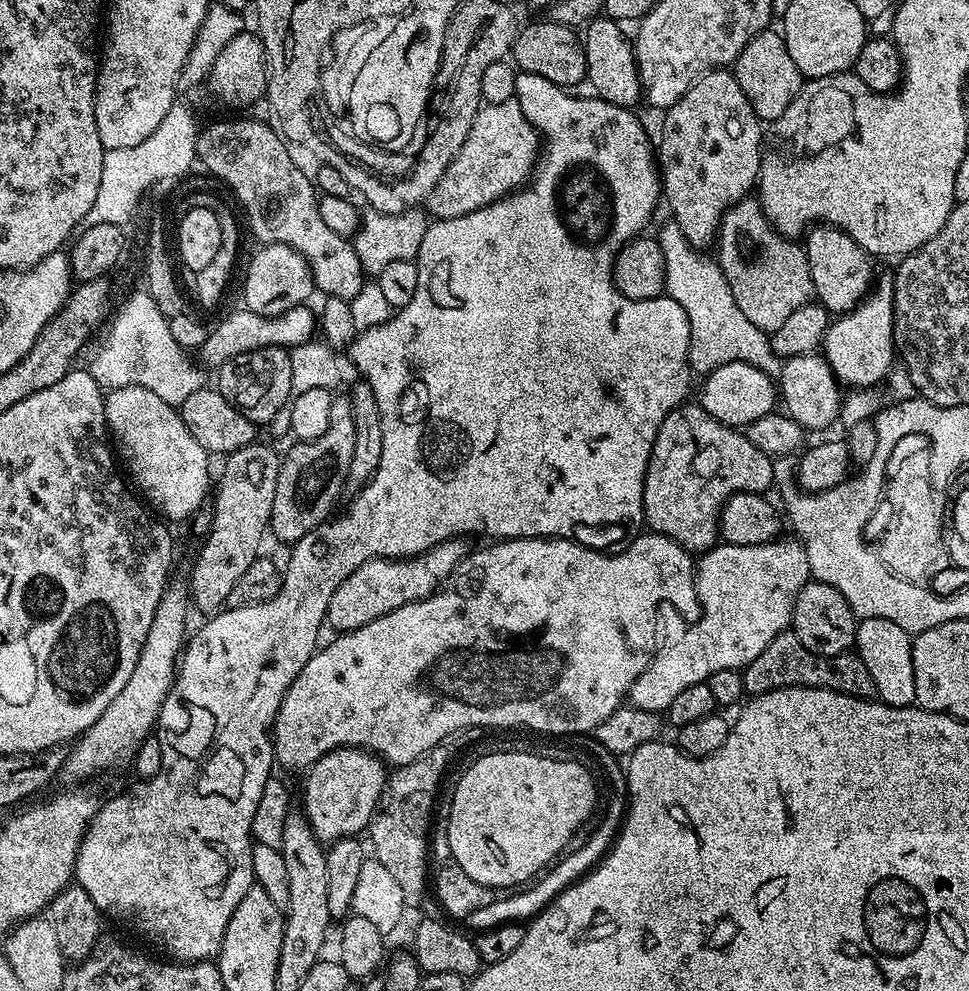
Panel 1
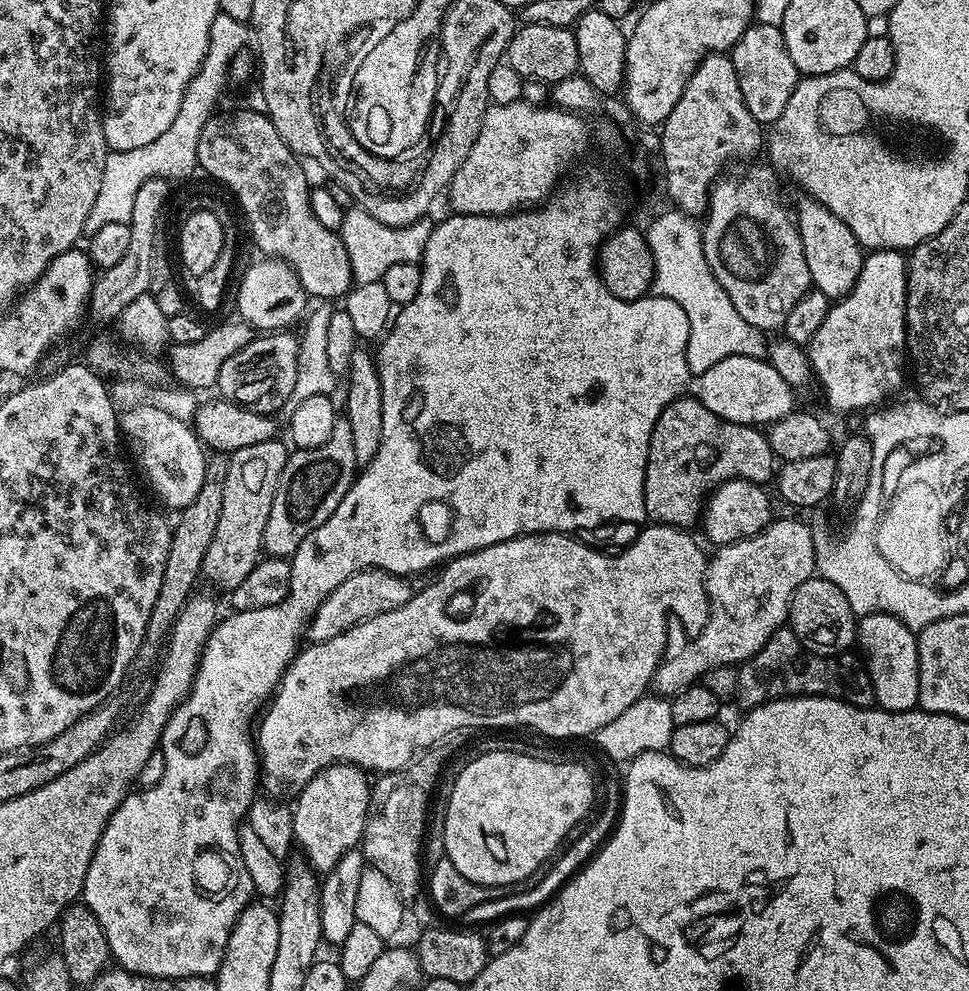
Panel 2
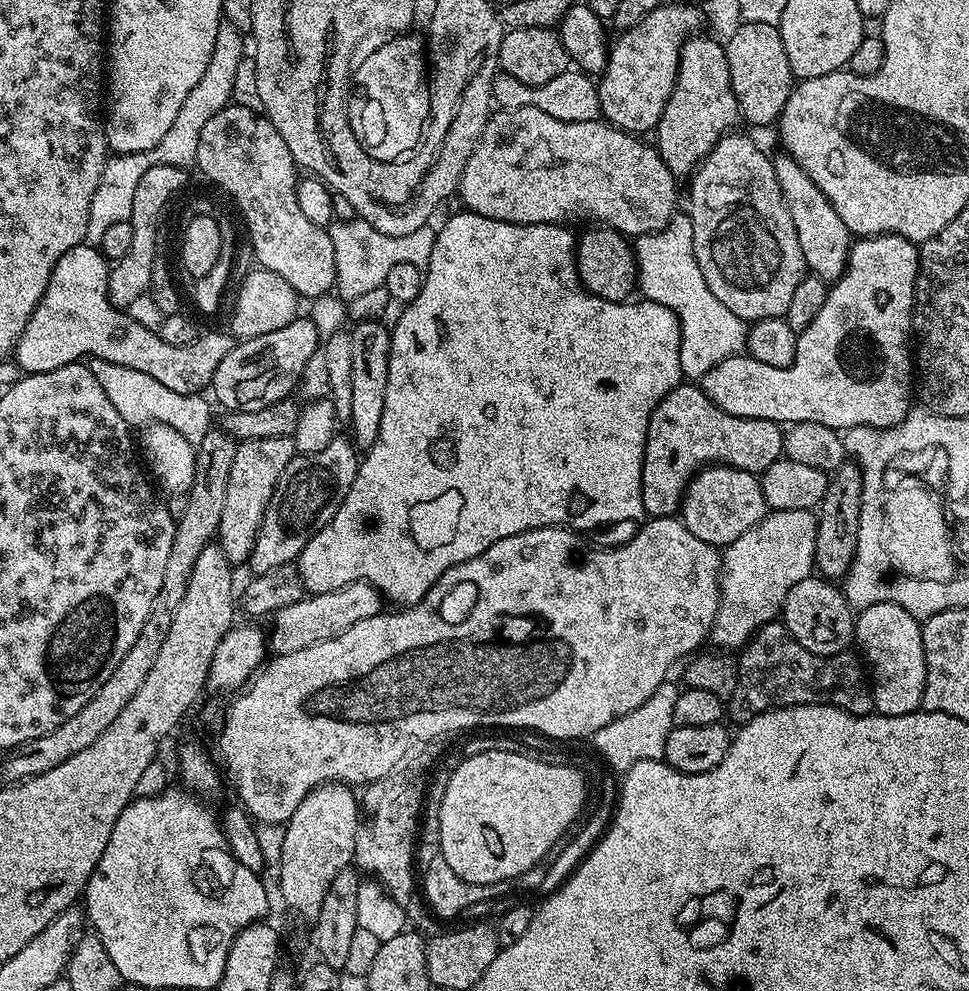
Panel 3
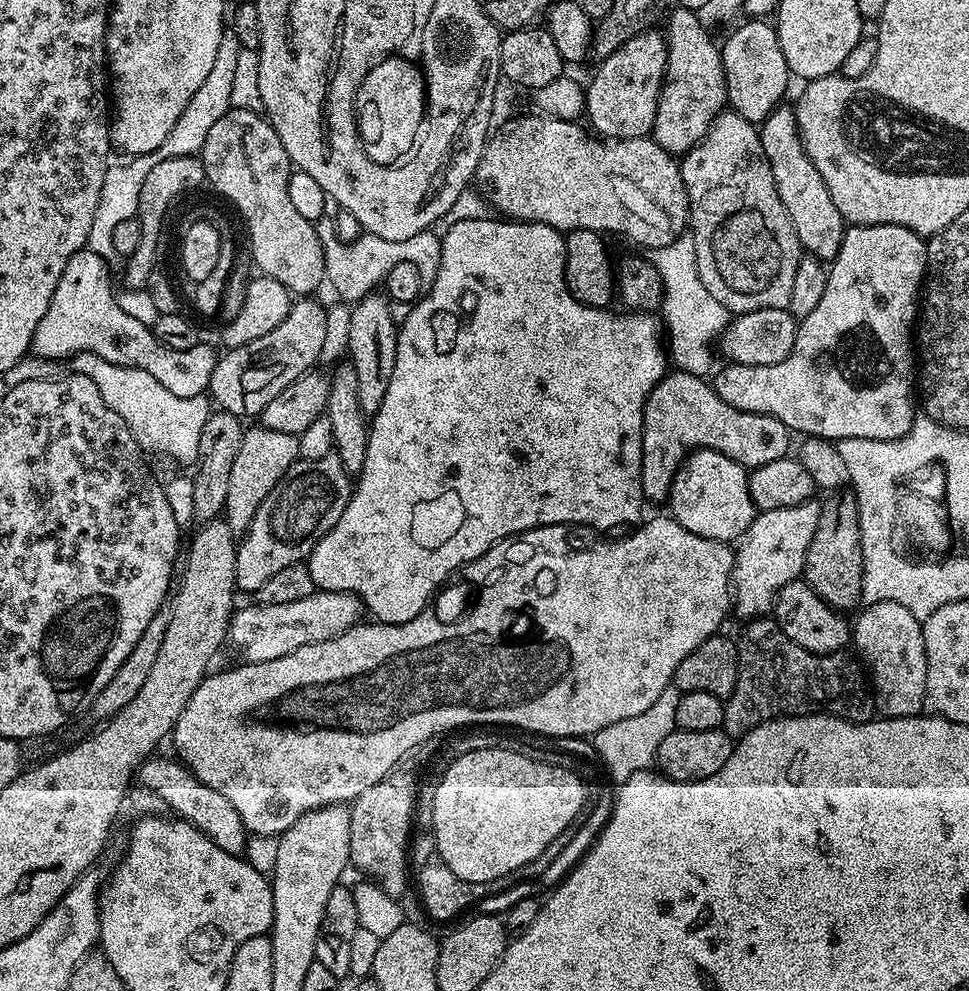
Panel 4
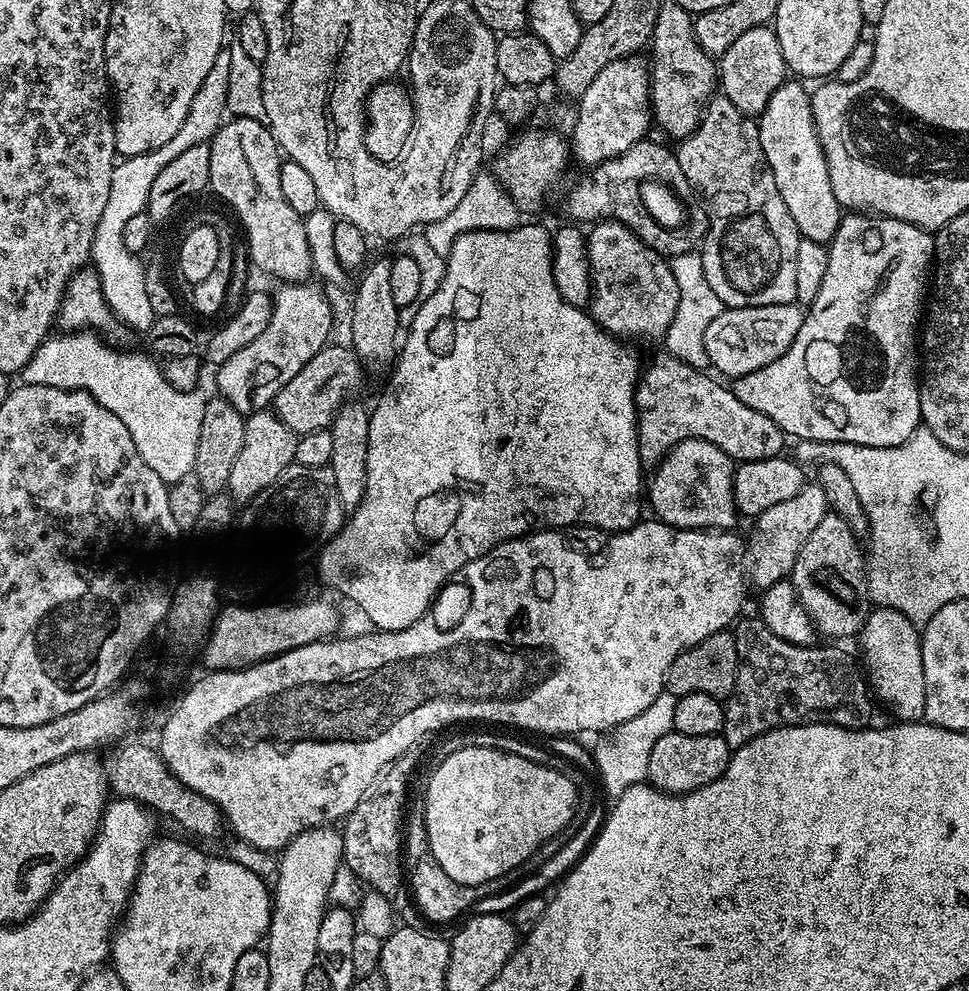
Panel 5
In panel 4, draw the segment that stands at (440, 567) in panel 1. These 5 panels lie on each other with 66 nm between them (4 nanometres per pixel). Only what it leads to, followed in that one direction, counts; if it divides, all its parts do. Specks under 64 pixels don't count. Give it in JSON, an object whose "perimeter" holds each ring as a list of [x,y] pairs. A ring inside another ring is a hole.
{"perimeter":[[[321,592],[310,598],[298,598],[298,602],[281,604],[249,603],[249,608],[237,607],[228,624],[227,643],[237,648],[249,664],[270,662],[286,654],[294,654],[301,646],[314,642],[326,642],[338,634],[353,628],[362,620],[362,601],[353,592]]]}

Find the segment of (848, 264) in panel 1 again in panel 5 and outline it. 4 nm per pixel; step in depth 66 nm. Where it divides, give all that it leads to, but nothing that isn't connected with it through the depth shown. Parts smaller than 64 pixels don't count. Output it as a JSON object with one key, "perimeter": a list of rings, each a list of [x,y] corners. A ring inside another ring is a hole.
{"perimeter":[[[796,78],[785,79],[784,84],[770,94],[766,110],[760,113],[762,154],[766,154],[778,194],[782,194],[782,202],[786,202],[786,210],[790,210],[790,218],[794,218],[801,237],[829,245],[840,225],[842,209],[838,198],[834,198],[834,186],[830,186],[830,170],[814,126],[809,89],[799,83],[803,84]]]}

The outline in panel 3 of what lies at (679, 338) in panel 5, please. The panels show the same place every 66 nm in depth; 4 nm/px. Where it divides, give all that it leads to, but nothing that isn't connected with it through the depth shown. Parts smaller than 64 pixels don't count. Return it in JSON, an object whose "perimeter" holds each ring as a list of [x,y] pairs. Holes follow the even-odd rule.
{"perimeter":[[[675,214],[664,229],[635,237],[634,251],[638,269],[638,292],[645,300],[653,300],[666,306],[680,320],[680,365],[689,381],[699,382],[712,367],[731,356],[741,355],[748,346],[749,325],[734,310],[730,310],[706,286],[702,270],[698,270],[698,258],[694,258],[694,226],[687,214]]]}

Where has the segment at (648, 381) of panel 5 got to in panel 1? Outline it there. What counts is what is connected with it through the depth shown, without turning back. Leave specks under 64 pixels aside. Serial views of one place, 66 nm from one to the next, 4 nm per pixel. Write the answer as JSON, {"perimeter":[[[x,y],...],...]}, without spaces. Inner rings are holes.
{"perimeter":[[[692,402],[681,403],[673,412],[666,414],[666,418],[662,422],[662,426],[658,426],[658,434],[654,438],[654,446],[650,450],[650,462],[646,470],[646,478],[644,479],[644,518],[643,523],[647,525],[653,532],[659,532],[661,536],[668,536],[674,542],[678,542],[684,549],[693,554],[703,554],[717,543],[720,535],[720,512],[724,508],[724,503],[734,494],[739,492],[759,492],[767,493],[773,487],[776,475],[772,469],[773,457],[762,454],[762,450],[758,450],[758,446],[754,446],[754,442],[750,442],[750,438],[739,428],[731,428],[728,424],[718,422],[714,418],[710,418],[710,414],[706,414],[706,410],[700,408],[699,403]]]}

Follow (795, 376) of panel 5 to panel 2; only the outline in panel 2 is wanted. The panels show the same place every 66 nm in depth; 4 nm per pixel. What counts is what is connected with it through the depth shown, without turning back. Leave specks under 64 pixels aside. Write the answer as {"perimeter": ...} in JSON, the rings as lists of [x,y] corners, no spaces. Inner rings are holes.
{"perimeter":[[[877,248],[869,251],[862,262],[858,282],[841,298],[835,301],[826,314],[826,322],[818,326],[814,338],[808,341],[806,351],[812,376],[824,391],[824,400],[836,414],[876,410],[891,401],[896,391],[904,384],[906,372],[906,282],[908,262],[903,251],[895,248]],[[735,356],[734,358],[722,358],[721,360],[713,360],[707,366],[701,367],[700,371],[695,373],[687,381],[687,395],[694,397],[698,402],[702,402],[702,406],[706,406],[706,410],[710,410],[710,414],[718,414],[718,418],[722,418],[726,422],[738,422],[739,424],[751,424],[753,426],[767,426],[773,424],[775,420],[786,418],[786,414],[790,414],[797,407],[796,396],[793,385],[786,382],[786,378],[782,378],[782,374],[778,374],[778,370],[774,370],[774,366],[769,364],[764,358],[746,358],[745,356]]]}

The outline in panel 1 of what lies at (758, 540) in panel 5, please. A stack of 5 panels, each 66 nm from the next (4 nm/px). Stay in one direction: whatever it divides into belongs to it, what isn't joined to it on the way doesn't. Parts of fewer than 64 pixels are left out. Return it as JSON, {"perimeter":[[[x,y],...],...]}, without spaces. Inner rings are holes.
{"perimeter":[[[777,538],[768,544],[754,546],[738,546],[727,542],[717,543],[695,561],[696,593],[700,603],[700,616],[687,625],[684,637],[673,648],[657,651],[642,674],[634,678],[626,700],[638,710],[652,713],[667,713],[670,702],[674,702],[677,694],[682,694],[686,686],[694,686],[707,682],[710,674],[718,674],[718,670],[735,668],[743,670],[778,634],[789,631],[792,622],[792,611],[796,595],[804,584],[809,583],[812,571],[810,562],[806,560],[804,545],[795,538]]]}

